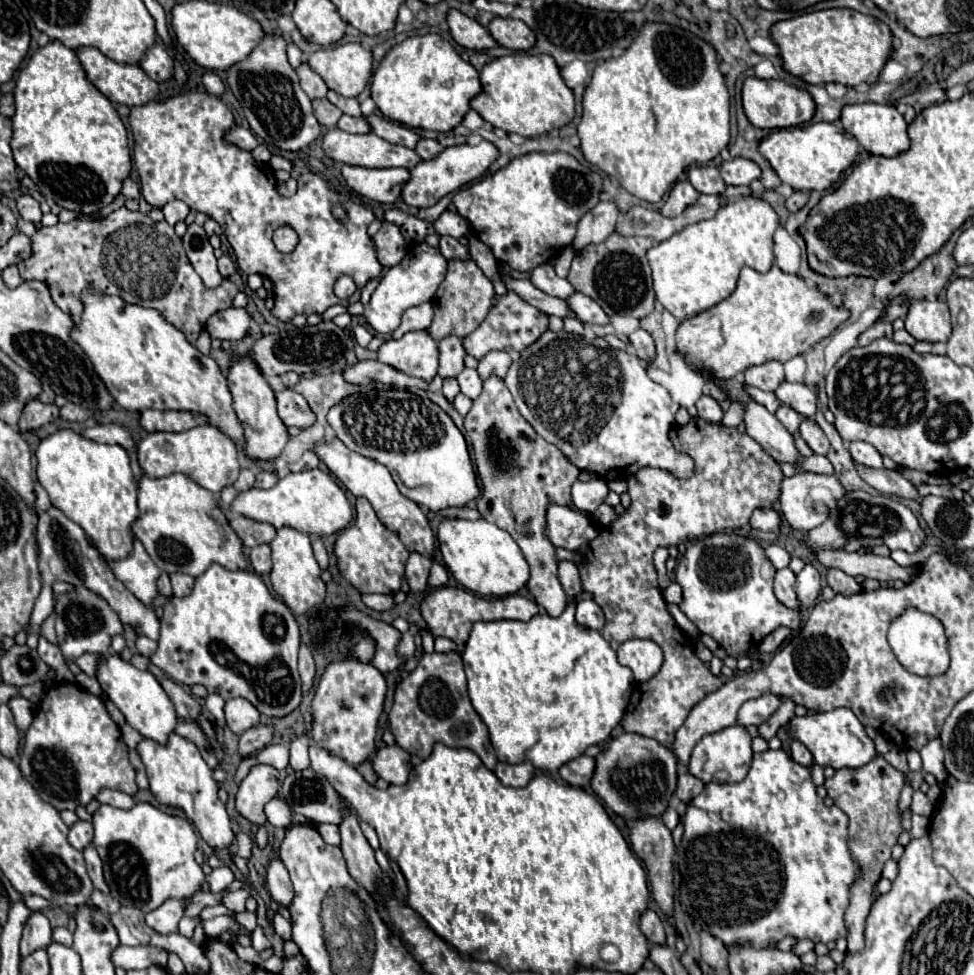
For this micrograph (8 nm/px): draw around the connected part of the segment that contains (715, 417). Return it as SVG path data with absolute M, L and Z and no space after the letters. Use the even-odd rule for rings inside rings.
M703 395L697 401L697 411L699 411L699 417L705 421L721 421L721 417L723 417L723 409L719 407L719 403L707 395Z

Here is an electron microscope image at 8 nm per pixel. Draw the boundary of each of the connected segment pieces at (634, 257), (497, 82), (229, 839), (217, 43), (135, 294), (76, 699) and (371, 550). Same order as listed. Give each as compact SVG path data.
M613 231L603 243L587 245L575 253L567 279L579 293L599 303L607 315L629 315L643 319L653 311L655 303L651 269L645 257L651 245L653 241L647 237L625 237Z
M513 53L489 61L479 73L483 91L471 99L475 109L487 123L507 133L537 137L567 125L575 117L573 91L563 83L559 67L551 55Z
M171 733L167 745L159 745L151 739L143 739L137 745L137 753L141 755L141 761L147 769L149 789L153 797L161 805L179 807L187 815L187 819L197 827L197 831L201 833L203 841L209 847L217 851L227 851L235 839L235 833L231 829L231 819L225 811L225 805L217 797L217 783L213 781L211 769L199 755L197 747L191 741L179 737L177 733Z
M209 1L177 3L171 9L171 27L177 43L187 51L187 55L197 65L211 71L225 71L233 63L243 61L263 37L263 29L255 19L235 7Z
M127 207L99 221L75 219L53 227L41 227L31 235L31 257L19 261L17 267L25 281L43 281L53 301L73 319L79 319L79 311L83 311L79 295L91 287L105 295L117 295L125 303L159 311L167 323L185 333L189 343L197 341L205 321L215 311L231 307L239 291L229 279L215 289L207 289L191 267L173 227L165 221L155 223L147 215L139 211L133 213Z
M75 683L51 687L43 697L25 733L19 769L39 797L57 811L75 811L79 805L87 805L101 789L117 789L127 795L139 791L135 769L129 763L127 745L117 723L109 717L97 695L91 695Z
M357 499L355 503L355 521L343 529L335 541L335 553L339 557L339 565L345 573L345 579L357 587L361 593L397 593L401 585L401 577L405 573L405 563L409 559L409 551L403 547L399 537L389 531L375 515L373 507L367 499Z

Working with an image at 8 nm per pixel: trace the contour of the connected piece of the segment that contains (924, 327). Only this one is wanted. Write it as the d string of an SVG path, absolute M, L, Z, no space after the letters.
M915 301L905 317L905 329L917 341L947 341L951 337L951 317L943 301Z

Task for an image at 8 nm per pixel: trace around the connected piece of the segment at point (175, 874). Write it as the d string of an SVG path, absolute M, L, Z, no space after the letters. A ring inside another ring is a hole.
M137 803L129 811L101 805L93 813L93 827L93 847L103 861L105 881L121 905L149 913L167 899L185 901L201 891L205 875L193 857L197 835L187 819L167 815L151 803Z

